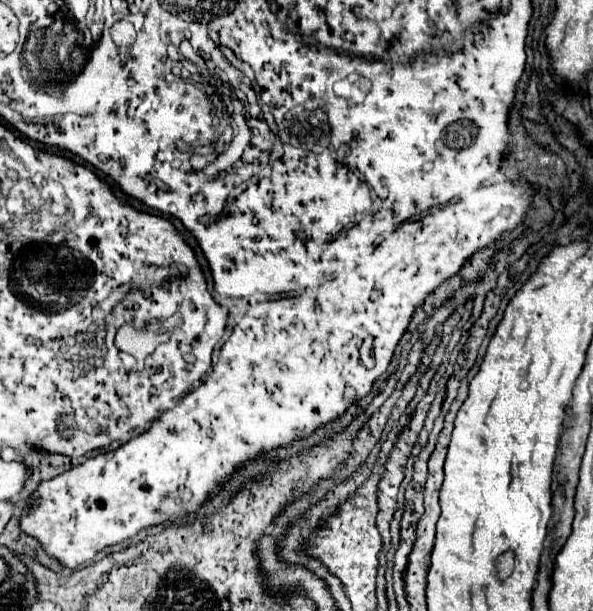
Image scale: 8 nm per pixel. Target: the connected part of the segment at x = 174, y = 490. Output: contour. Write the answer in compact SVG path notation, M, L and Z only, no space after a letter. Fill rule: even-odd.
M515 178L515 180L505 180L505 182L497 182L489 188L483 188L477 192L477 188L457 198L453 198L457 202L453 204L447 204L435 212L429 212L427 216L415 220L415 222L407 222L403 224L399 230L395 230L387 240L383 240L375 252L369 256L369 260L365 264L359 264L353 272L345 274L345 276L339 276L339 278L333 278L325 284L321 284L319 288L311 290L311 292L305 292L305 294L299 294L295 298L279 298L279 300L267 300L267 302L259 302L255 304L253 308L247 310L247 314L243 316L243 320L233 328L233 334L229 336L229 340L221 346L221 352L219 352L219 360L217 364L213 366L211 374L205 378L205 382L195 388L193 392L189 392L179 404L175 404L175 408L169 408L167 412L163 412L163 416L159 416L147 432L139 434L139 436L133 436L129 442L125 442L123 446L119 446L117 450L113 452L107 452L107 454L99 454L99 456L93 456L89 460L85 460L85 464L77 464L73 466L71 470L63 472L63 474L57 474L49 480L43 480L35 494L31 494L33 498L33 508L23 514L19 518L19 528L23 534L27 536L33 536L35 540L39 540L43 552L51 558L55 558L63 568L71 568L75 570L77 566L89 562L95 558L97 552L101 552L105 546L113 546L113 544L121 544L125 542L127 538L131 536L137 536L141 528L147 528L147 526L155 526L155 524L163 524L163 522L173 522L173 520L179 520L181 516L185 514L191 514L191 512L197 512L197 508L201 504L207 502L207 496L209 494L215 494L219 492L221 484L225 482L225 478L229 478L235 468L247 460L251 460L253 456L261 454L261 452L273 452L275 448L283 446L283 444L289 444L291 440L297 440L297 438L303 438L303 436L309 436L313 434L319 426L339 418L347 406L351 406L353 402L357 402L359 398L367 396L373 382L387 370L389 362L391 362L391 356L393 356L393 350L397 346L397 342L401 340L401 336L405 334L407 330L407 324L411 320L411 314L413 310L425 300L425 296L437 288L443 280L451 278L453 274L457 274L457 270L463 266L463 262L467 258L471 258L479 248L491 244L493 240L497 240L503 232L509 232L513 228L517 228L519 224L523 224L525 216L527 216L527 208L533 200L533 186L525 180L525 178ZM365 336L373 336L373 360L375 360L375 366L371 370L363 368L361 362L359 362L359 346L363 342Z

